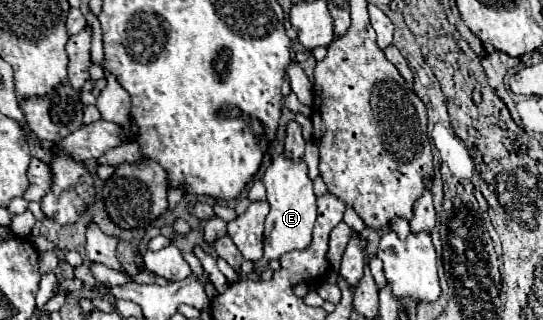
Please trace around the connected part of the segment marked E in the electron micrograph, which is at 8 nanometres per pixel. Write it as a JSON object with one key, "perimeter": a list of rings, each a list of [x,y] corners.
{"perimeter":[[[274,158],[270,168],[262,178],[266,186],[266,202],[270,206],[266,226],[264,226],[264,254],[260,260],[252,262],[254,272],[262,274],[268,268],[270,260],[280,260],[286,252],[304,250],[312,242],[312,226],[314,226],[314,210],[316,210],[316,196],[312,190],[312,180],[308,178],[308,168],[302,160],[290,162],[288,158]]]}

